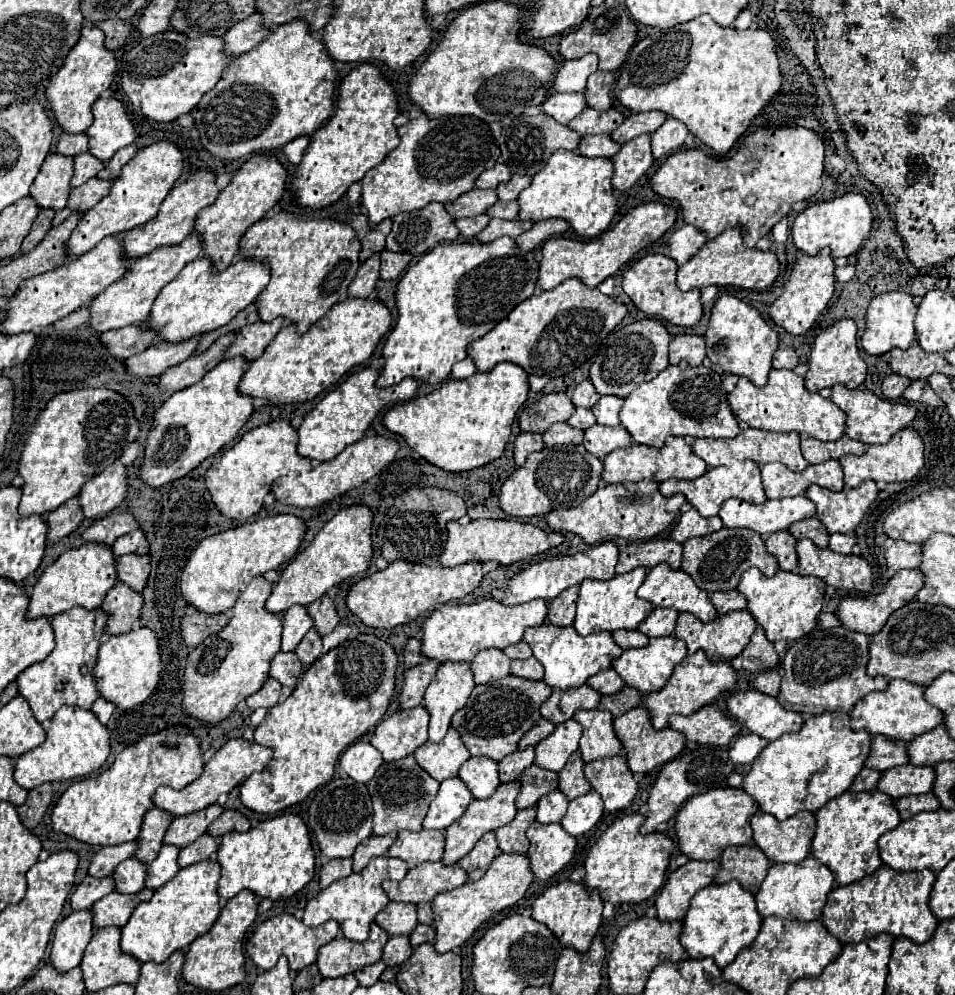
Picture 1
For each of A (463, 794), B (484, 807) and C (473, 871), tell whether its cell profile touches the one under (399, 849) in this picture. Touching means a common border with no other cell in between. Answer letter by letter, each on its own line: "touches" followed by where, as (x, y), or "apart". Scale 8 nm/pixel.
A: touches (433, 829)
B: touches (445, 845)
C: apart

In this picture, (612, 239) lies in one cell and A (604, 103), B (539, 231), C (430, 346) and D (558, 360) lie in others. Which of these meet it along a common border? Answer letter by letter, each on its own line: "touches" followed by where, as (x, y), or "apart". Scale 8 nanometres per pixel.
A: apart
B: touches (550, 237)
C: touches (538, 276)
D: touches (568, 278)

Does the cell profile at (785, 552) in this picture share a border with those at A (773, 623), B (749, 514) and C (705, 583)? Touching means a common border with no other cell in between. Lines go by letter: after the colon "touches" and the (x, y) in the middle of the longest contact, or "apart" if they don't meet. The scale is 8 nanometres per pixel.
A: touches (787, 570)
B: touches (777, 531)
C: touches (771, 553)

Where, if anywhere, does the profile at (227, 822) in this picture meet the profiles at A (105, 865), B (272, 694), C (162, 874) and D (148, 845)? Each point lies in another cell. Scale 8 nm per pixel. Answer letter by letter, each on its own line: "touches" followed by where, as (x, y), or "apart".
A: apart
B: apart
C: apart
D: apart

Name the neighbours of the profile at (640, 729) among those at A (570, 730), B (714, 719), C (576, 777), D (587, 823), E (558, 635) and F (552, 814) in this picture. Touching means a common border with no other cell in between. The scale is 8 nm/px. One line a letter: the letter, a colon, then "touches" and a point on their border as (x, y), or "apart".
A: apart
B: touches (678, 731)
C: apart
D: apart
E: apart
F: apart

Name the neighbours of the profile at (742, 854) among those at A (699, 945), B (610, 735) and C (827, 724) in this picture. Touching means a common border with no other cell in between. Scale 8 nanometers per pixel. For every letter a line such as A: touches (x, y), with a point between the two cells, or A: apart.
A: touches (739, 884)
B: apart
C: apart

